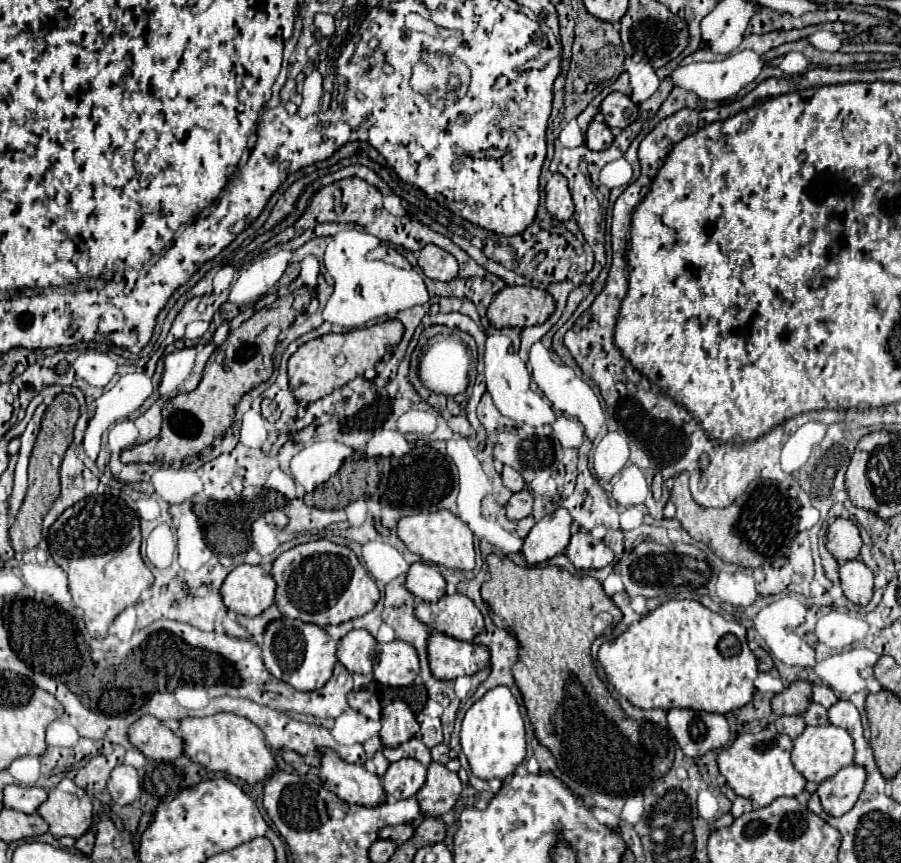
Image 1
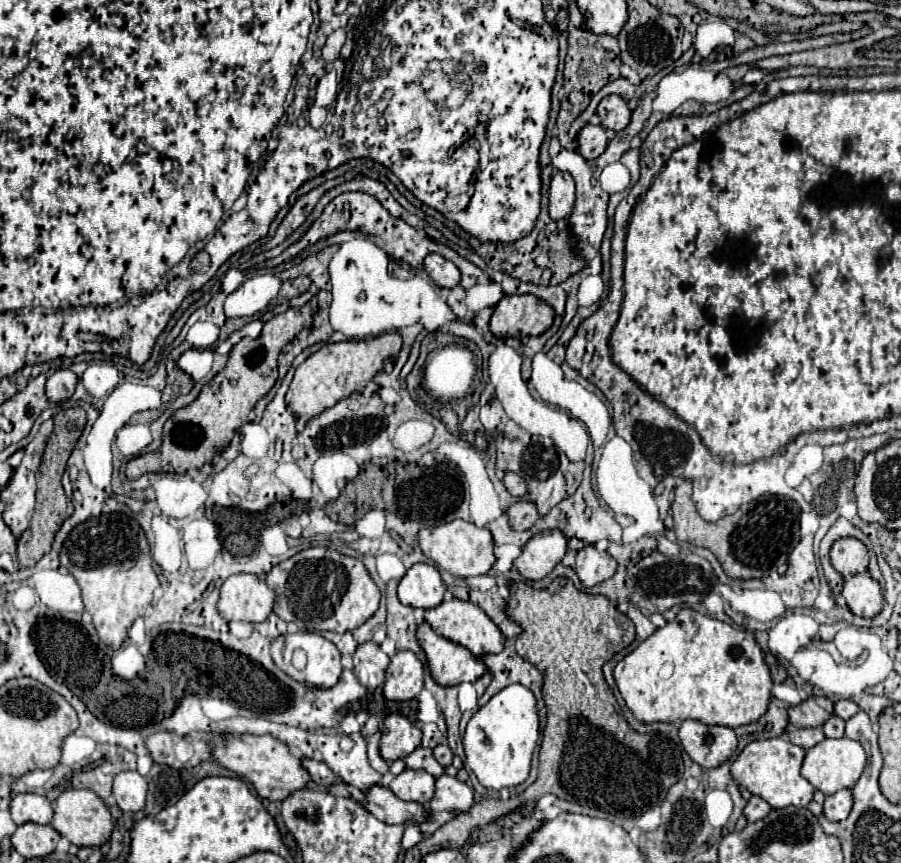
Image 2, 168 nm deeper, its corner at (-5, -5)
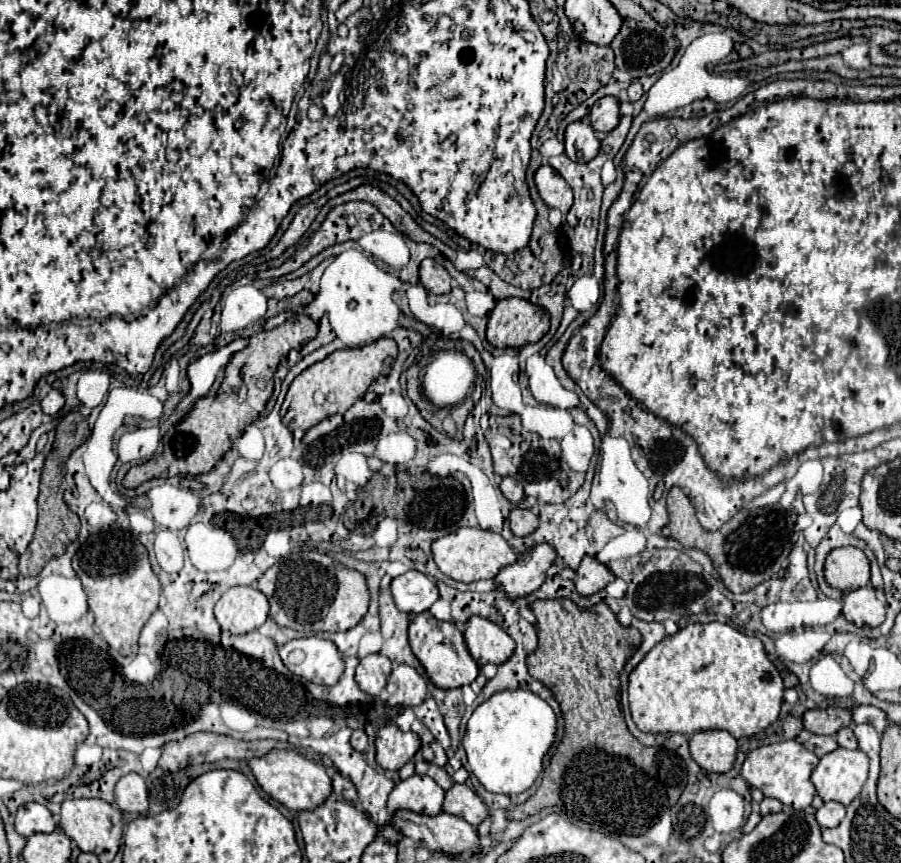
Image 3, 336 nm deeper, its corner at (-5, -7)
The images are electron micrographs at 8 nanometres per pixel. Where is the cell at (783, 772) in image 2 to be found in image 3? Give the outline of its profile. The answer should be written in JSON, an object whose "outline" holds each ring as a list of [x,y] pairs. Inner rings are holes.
{"outline":[[[783,740],[783,742],[775,742],[769,746],[751,750],[741,766],[741,778],[751,788],[761,790],[763,796],[775,798],[791,810],[805,810],[807,806],[811,806],[815,796],[815,786],[811,784],[809,776],[811,776],[811,770],[817,766],[817,762],[819,758],[813,752],[809,752],[803,744],[795,740]]]}

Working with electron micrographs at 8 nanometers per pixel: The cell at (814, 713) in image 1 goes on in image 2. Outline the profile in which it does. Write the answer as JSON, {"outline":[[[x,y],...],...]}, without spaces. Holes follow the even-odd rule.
{"outline":[[[839,716],[829,718],[825,722],[825,726],[823,726],[823,732],[825,732],[827,738],[843,738],[843,734],[845,734],[845,720],[839,718]]]}

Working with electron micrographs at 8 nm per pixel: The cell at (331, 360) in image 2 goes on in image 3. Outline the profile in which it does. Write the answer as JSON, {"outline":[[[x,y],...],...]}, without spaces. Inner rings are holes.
{"outline":[[[379,338],[363,348],[343,348],[329,354],[325,360],[315,362],[307,370],[303,370],[285,396],[281,406],[281,418],[291,430],[309,430],[319,424],[323,418],[345,412],[355,400],[363,398],[369,384],[380,375],[387,375],[393,360],[397,358],[397,346],[391,338]]]}

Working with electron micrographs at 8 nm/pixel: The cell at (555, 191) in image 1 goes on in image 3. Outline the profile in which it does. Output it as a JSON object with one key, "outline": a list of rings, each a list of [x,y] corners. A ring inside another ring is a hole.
{"outline":[[[549,164],[541,166],[535,174],[535,184],[539,190],[539,196],[545,200],[549,208],[561,210],[561,214],[567,214],[573,204],[573,190],[563,180],[563,176]]]}

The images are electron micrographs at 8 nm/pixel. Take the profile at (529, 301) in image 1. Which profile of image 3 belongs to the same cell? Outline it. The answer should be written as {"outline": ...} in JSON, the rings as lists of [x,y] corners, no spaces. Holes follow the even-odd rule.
{"outline":[[[523,298],[499,300],[489,314],[487,342],[495,348],[521,348],[549,332],[549,312]]]}

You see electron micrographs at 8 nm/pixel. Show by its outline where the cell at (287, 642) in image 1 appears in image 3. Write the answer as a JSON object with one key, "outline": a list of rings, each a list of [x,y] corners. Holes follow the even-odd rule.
{"outline":[[[305,636],[289,640],[279,648],[283,664],[307,682],[333,686],[343,674],[343,658],[331,640],[319,636]]]}

